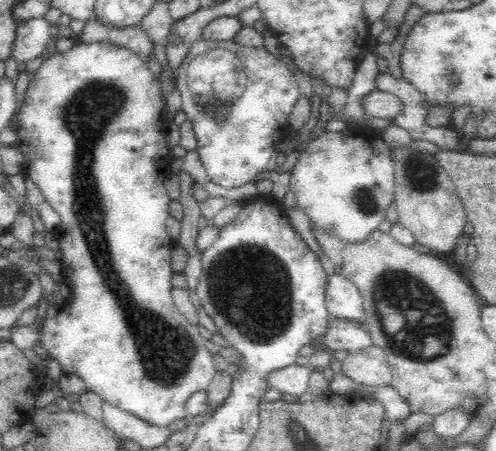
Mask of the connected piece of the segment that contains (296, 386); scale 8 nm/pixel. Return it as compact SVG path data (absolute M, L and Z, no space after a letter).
M291 364L286 368L272 370L266 374L270 388L279 390L282 394L290 394L299 397L306 392L310 382L312 368L308 365Z

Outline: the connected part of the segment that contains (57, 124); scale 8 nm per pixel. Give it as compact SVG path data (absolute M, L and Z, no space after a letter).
M75 42L75 45L65 53L55 52L48 57L36 71L34 78L29 80L26 90L26 100L20 108L18 126L11 128L18 134L20 151L24 154L22 174L26 179L32 179L38 189L42 191L44 199L49 206L60 216L60 223L55 230L61 251L61 270L63 279L69 283L71 288L70 299L65 302L62 310L56 316L46 316L41 330L33 325L14 326L11 328L10 341L18 349L26 350L34 348L39 342L51 359L60 363L63 374L76 375L86 383L86 388L96 393L103 401L153 425L167 427L174 420L186 416L185 404L188 398L196 391L207 390L213 374L217 371L214 356L206 348L206 339L198 331L198 326L188 322L186 317L178 311L172 301L170 290L173 270L170 267L170 252L177 243L169 236L166 224L171 219L169 215L169 198L166 193L165 182L170 175L170 158L167 151L167 119L165 117L165 104L161 100L161 84L155 80L155 75L148 69L148 65L131 50L116 46L110 42Z

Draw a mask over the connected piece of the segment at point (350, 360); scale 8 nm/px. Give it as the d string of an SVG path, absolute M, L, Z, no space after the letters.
M374 344L348 354L342 361L341 372L364 387L388 386L393 379L385 351Z

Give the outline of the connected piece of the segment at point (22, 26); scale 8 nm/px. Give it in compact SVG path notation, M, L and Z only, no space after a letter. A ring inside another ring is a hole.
M43 17L30 18L19 23L11 56L20 67L46 51L52 33L51 28L52 25Z

